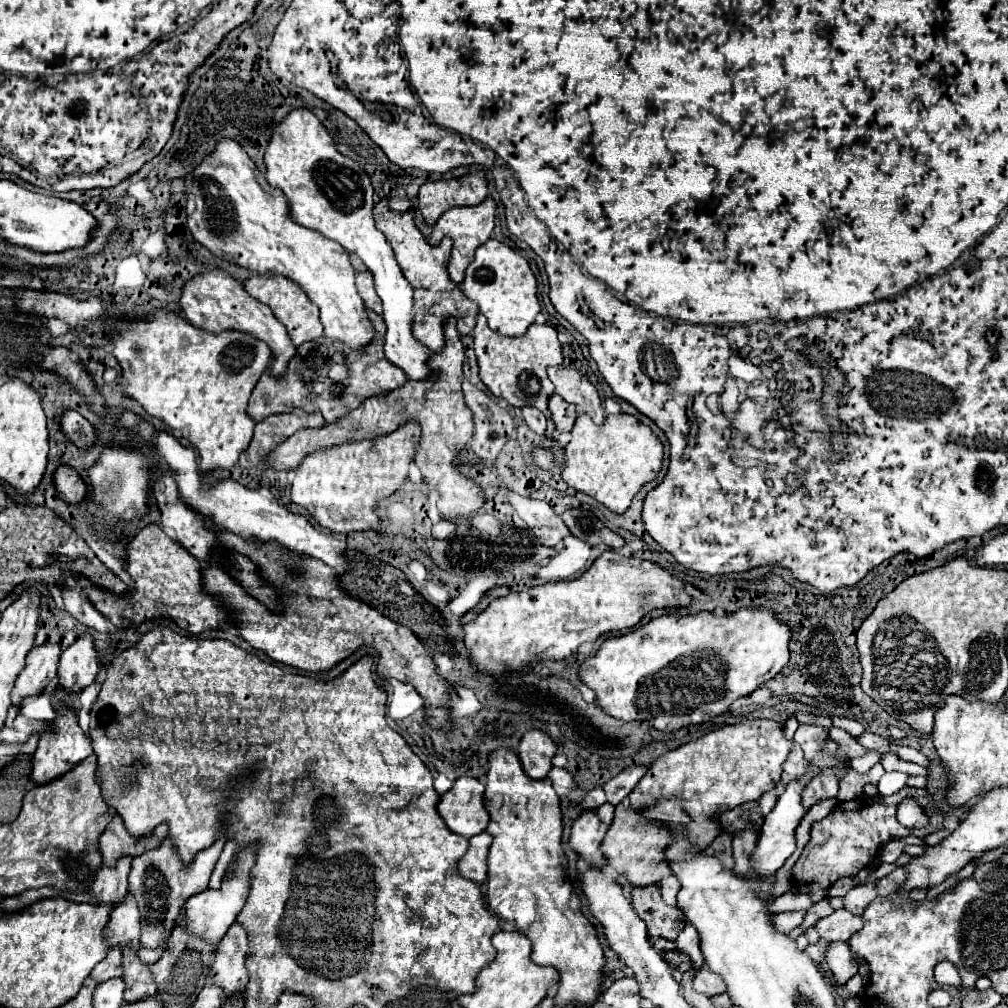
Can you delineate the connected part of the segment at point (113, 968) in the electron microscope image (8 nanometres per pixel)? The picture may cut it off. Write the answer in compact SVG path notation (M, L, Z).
M114 946L112 950L108 950L108 956L92 970L92 978L98 980L98 982L106 982L110 978L116 978L116 976L122 976L122 952L120 952L120 946Z

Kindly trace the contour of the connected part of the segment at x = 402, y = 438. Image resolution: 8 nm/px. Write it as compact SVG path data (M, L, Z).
M406 420L392 434L310 452L298 468L294 468L292 502L306 508L320 526L332 532L378 530L380 518L374 514L374 508L378 500L394 494L402 486L418 446L418 436L418 420Z

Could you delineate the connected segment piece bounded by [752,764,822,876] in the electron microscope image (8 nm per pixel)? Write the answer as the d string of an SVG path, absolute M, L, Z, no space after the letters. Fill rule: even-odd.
M810 764L810 768L806 770L804 776L800 776L800 778L796 778L796 780L790 780L790 782L786 784L784 792L780 794L774 810L766 816L766 820L764 820L764 824L762 824L762 830L760 830L758 844L756 844L754 852L752 852L754 868L756 868L756 872L758 872L760 876L770 876L770 874L774 874L776 870L780 870L780 868L784 866L784 862L790 858L790 854L794 852L794 848L796 848L794 830L796 830L796 826L800 824L802 816L806 814L806 808L804 808L804 804L802 804L802 792L804 792L804 788L808 786L808 782L810 782L812 778L816 778L820 772L822 772L822 768Z

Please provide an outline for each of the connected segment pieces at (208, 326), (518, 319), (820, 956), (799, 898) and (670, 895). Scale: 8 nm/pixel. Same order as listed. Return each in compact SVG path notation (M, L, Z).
M220 268L206 270L202 274L196 274L192 280L184 282L182 296L180 296L180 306L184 310L184 316L198 328L204 328L204 330L214 332L214 334L234 328L234 330L244 330L244 332L264 340L270 346L270 350L276 358L274 366L272 366L274 374L282 374L286 370L288 360L296 352L292 340L286 336L286 328L282 328L282 324L278 324L274 320L274 314L270 312L270 306L260 304L258 300L254 300L244 290L244 284L240 280L236 280L228 272L222 272Z
M490 238L476 250L472 264L466 268L466 276L460 288L466 298L478 304L480 314L484 314L488 320L488 326L502 336L524 334L540 312L536 296L538 286L530 264L518 252L514 252L496 238Z
M818 940L816 944L808 944L806 952L812 956L814 962L822 962L824 960L824 950L826 950L826 942L824 940Z
M789 891L782 896L776 898L773 903L768 907L768 911L771 914L778 914L780 912L792 911L792 910L804 910L806 911L814 903L810 897L806 894L793 893Z
M668 876L666 880L660 880L658 884L662 888L662 898L666 904L670 906L676 906L676 894L680 890L680 882L676 880L676 876Z

